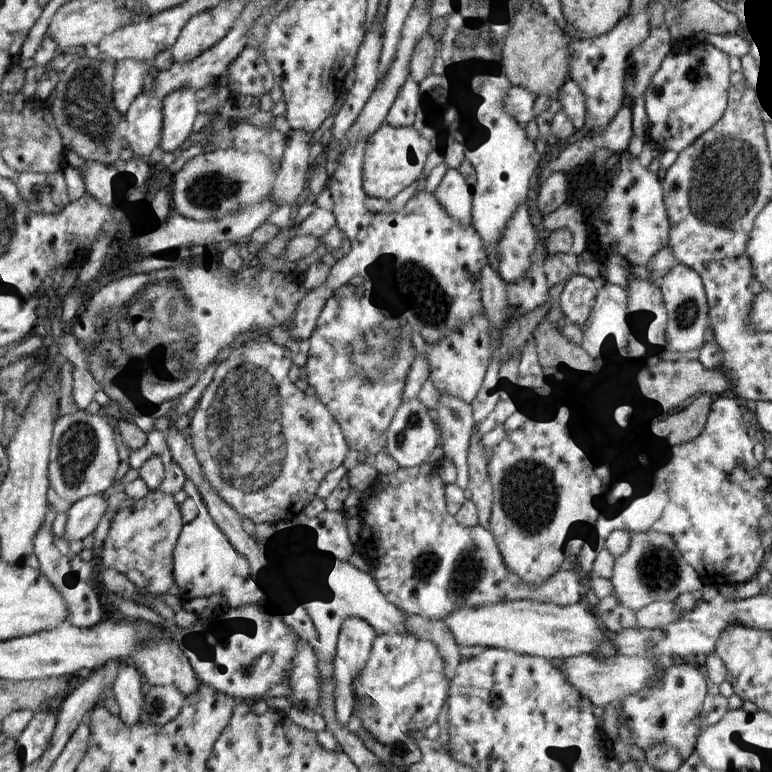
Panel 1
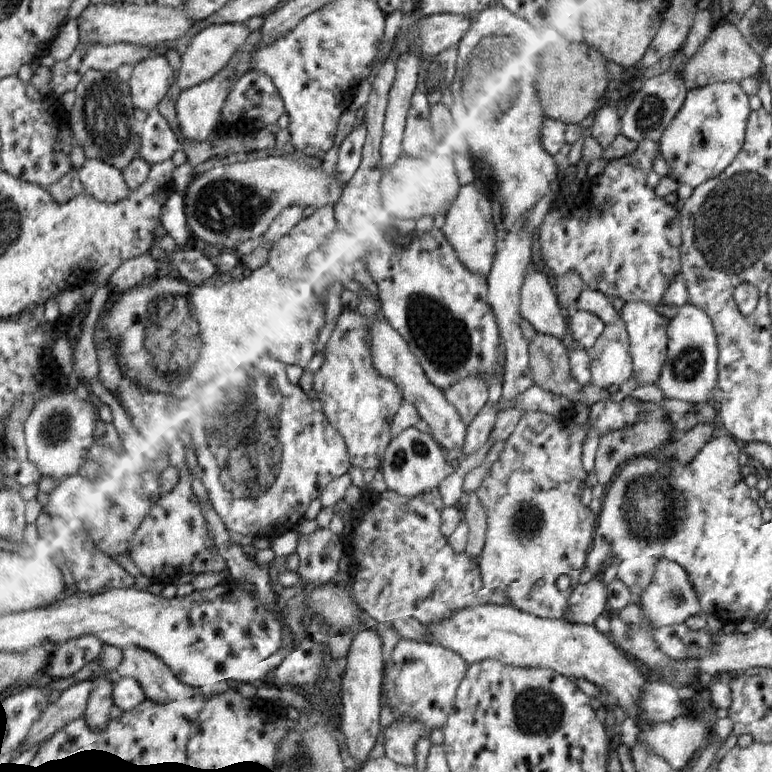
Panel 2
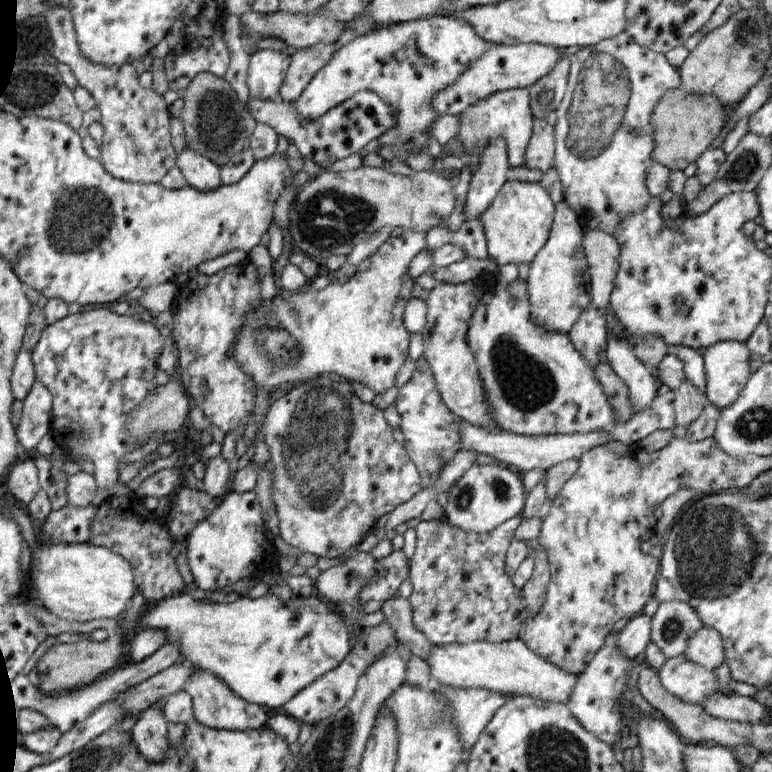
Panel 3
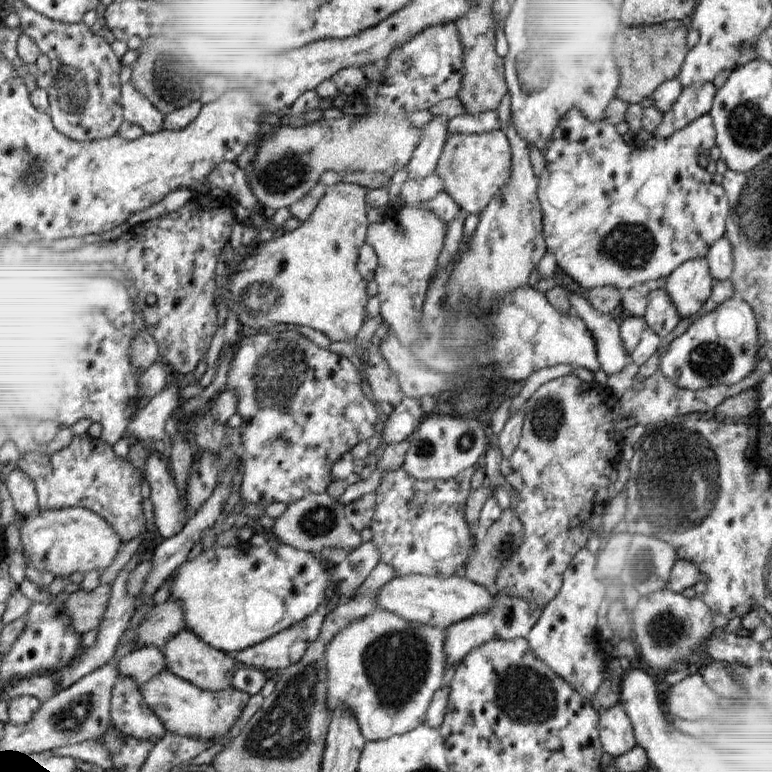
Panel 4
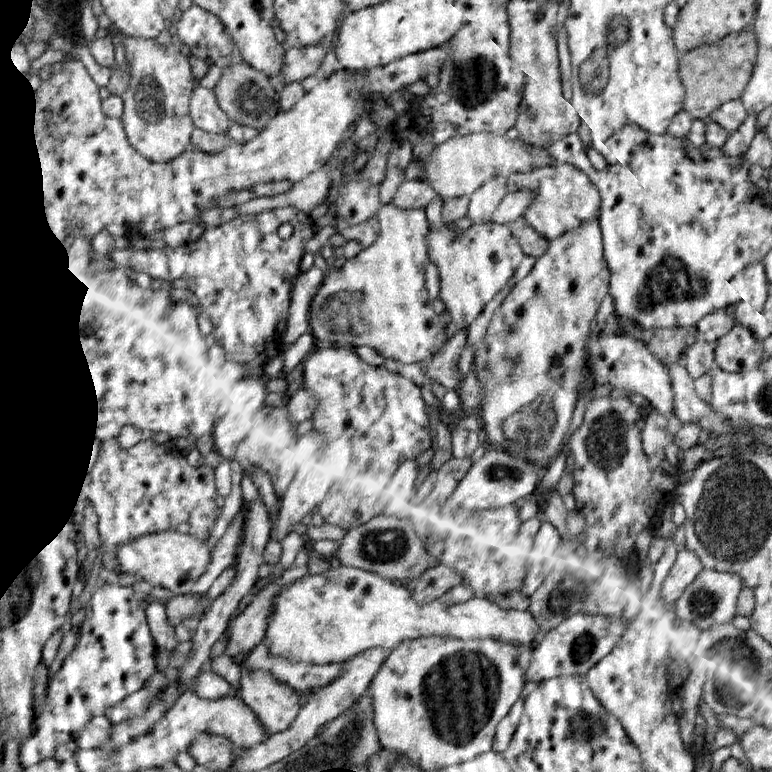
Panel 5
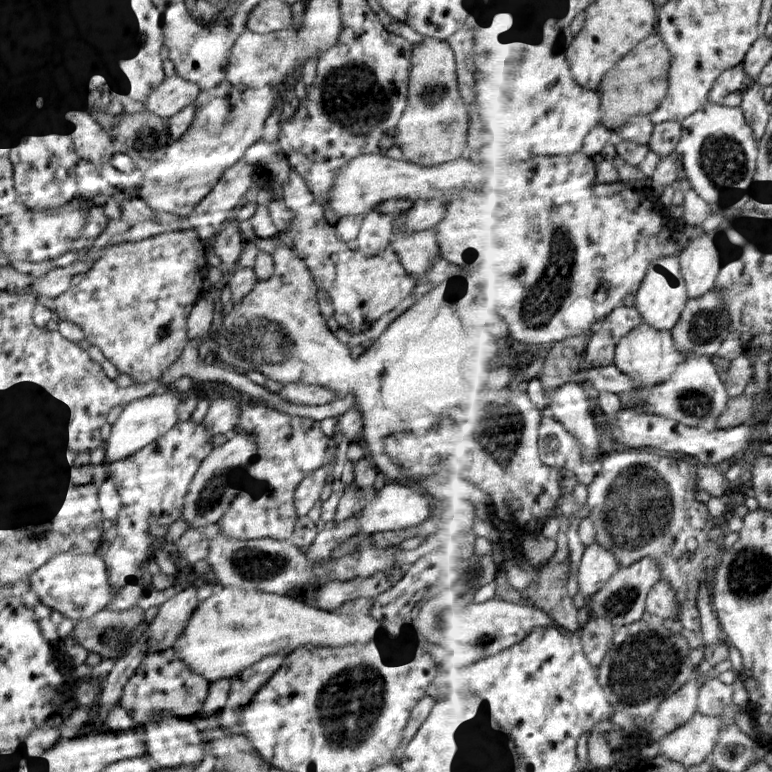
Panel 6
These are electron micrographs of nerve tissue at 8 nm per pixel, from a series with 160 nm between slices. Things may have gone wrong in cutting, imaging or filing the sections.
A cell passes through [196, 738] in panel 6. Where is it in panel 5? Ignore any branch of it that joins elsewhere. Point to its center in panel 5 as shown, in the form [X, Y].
[276, 704]

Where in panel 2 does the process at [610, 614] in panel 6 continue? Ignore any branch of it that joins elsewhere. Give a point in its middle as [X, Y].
[635, 572]

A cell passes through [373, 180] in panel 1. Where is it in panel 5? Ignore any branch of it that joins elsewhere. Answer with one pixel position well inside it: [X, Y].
[564, 199]

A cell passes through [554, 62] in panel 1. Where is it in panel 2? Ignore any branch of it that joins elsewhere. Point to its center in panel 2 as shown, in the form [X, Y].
[573, 82]

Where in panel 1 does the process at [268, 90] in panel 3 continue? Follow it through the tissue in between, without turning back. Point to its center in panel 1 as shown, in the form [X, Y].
[129, 73]

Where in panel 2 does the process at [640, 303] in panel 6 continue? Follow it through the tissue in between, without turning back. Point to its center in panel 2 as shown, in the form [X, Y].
[649, 340]

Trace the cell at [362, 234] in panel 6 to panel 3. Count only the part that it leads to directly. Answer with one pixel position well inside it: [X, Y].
[494, 170]

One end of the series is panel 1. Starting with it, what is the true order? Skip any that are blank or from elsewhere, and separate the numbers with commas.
1, 2, 3, 4, 5, 6

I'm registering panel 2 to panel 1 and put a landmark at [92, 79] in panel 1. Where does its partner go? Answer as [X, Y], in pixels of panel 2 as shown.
[99, 86]

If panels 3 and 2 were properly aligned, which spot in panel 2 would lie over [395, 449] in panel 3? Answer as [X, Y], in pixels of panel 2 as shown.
[330, 425]

